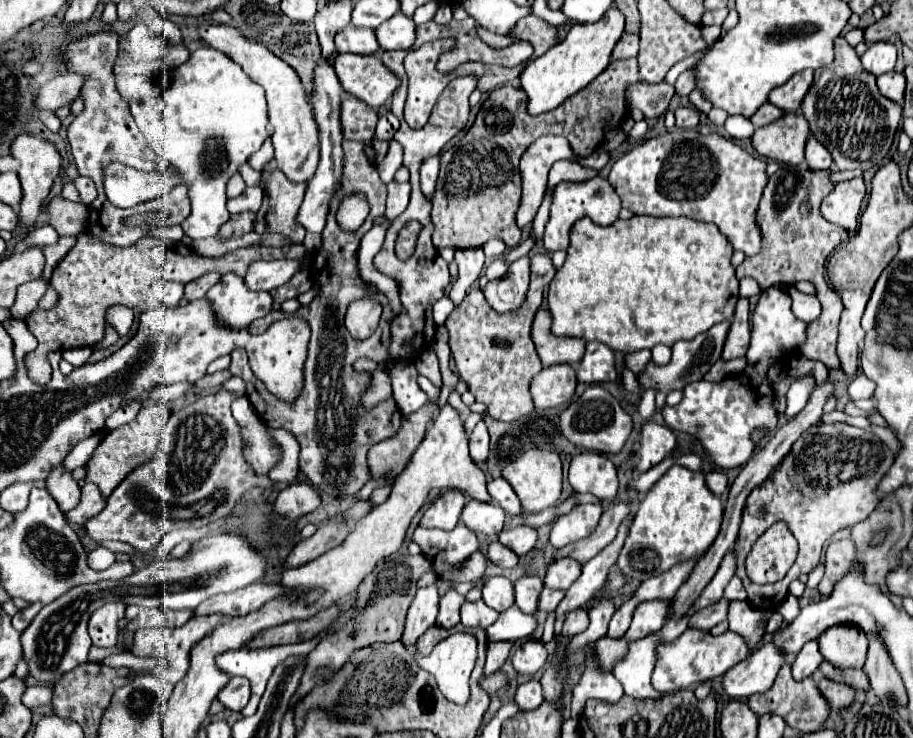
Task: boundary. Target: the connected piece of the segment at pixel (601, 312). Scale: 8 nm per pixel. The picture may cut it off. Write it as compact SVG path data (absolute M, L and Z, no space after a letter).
M632 216L630 220L618 218L614 224L600 228L590 218L582 218L572 228L568 258L550 282L548 304L554 320L552 332L556 336L574 336L588 342L598 340L622 354L696 338L696 334L730 320L734 314L738 278L730 258L732 246L712 222L696 222L684 216Z

